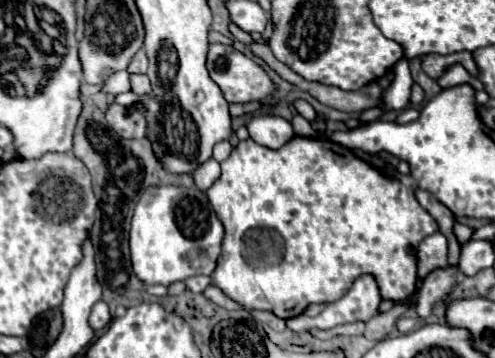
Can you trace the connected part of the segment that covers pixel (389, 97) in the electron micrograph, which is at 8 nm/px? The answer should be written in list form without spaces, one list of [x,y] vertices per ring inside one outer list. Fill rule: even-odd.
[[[406,58],[397,62],[394,73],[392,84],[384,91],[384,104],[386,110],[404,110],[410,104],[411,87],[414,84]]]

